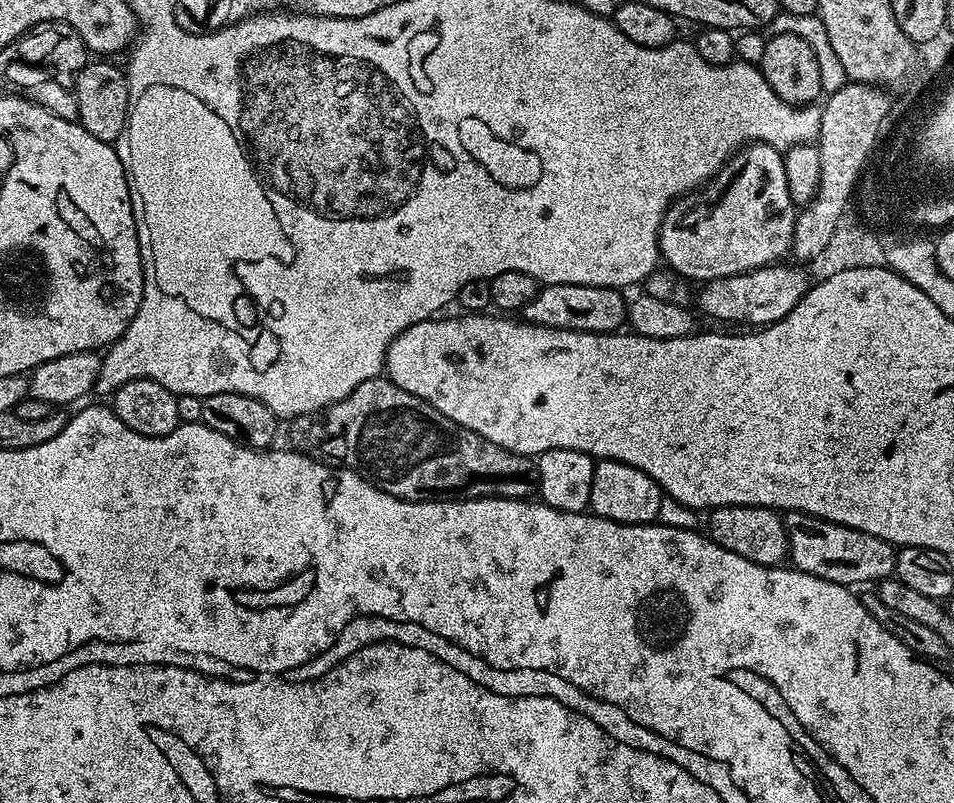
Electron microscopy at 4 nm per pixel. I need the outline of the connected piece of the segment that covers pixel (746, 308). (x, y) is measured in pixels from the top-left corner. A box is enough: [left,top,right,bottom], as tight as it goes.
[698,262,810,326]

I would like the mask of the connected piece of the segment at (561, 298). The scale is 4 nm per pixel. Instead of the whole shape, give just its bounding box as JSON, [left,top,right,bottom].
[522,284,626,334]

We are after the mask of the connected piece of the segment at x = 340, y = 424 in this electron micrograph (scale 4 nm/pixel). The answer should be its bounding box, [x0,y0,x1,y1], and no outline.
[288,375,538,500]

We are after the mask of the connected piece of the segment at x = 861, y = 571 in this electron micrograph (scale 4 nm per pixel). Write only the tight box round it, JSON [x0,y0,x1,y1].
[784,512,897,586]

